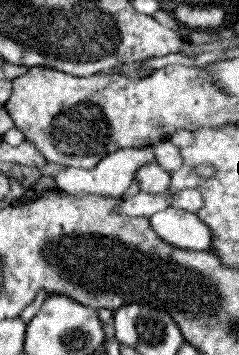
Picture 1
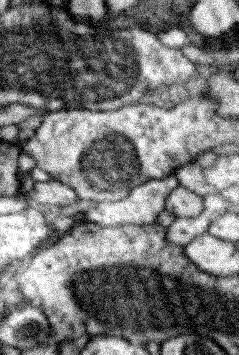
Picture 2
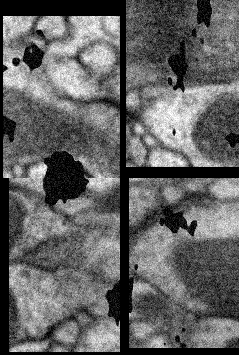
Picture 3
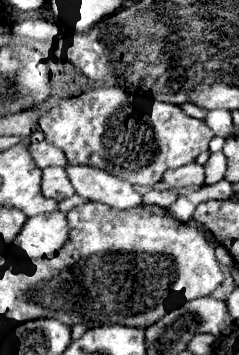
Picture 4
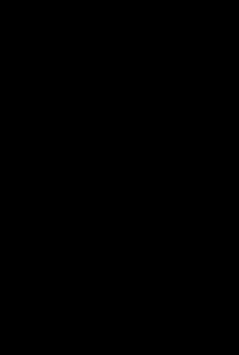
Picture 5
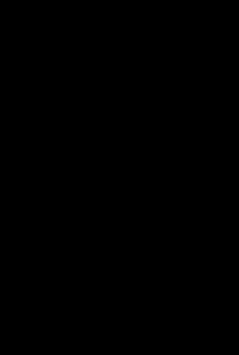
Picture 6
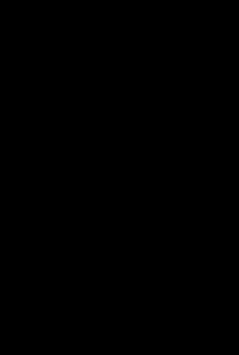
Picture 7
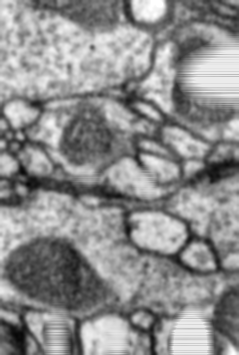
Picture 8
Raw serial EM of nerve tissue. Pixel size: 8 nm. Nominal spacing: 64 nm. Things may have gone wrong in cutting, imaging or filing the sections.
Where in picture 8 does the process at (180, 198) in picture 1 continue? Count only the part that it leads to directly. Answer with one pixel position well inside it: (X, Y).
(199, 256)

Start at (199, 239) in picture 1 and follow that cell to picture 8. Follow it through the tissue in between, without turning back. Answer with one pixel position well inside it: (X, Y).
(152, 231)

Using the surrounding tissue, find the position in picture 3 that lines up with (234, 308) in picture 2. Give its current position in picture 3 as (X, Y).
(99, 135)

